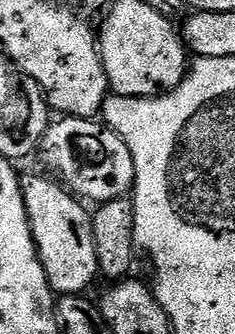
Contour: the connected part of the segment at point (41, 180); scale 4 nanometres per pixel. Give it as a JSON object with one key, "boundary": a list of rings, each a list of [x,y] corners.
{"boundary":[[[40,174],[20,176],[23,201],[37,246],[37,259],[47,273],[49,288],[58,296],[85,295],[88,287],[99,279],[90,208],[73,192],[66,191],[56,178]]]}

